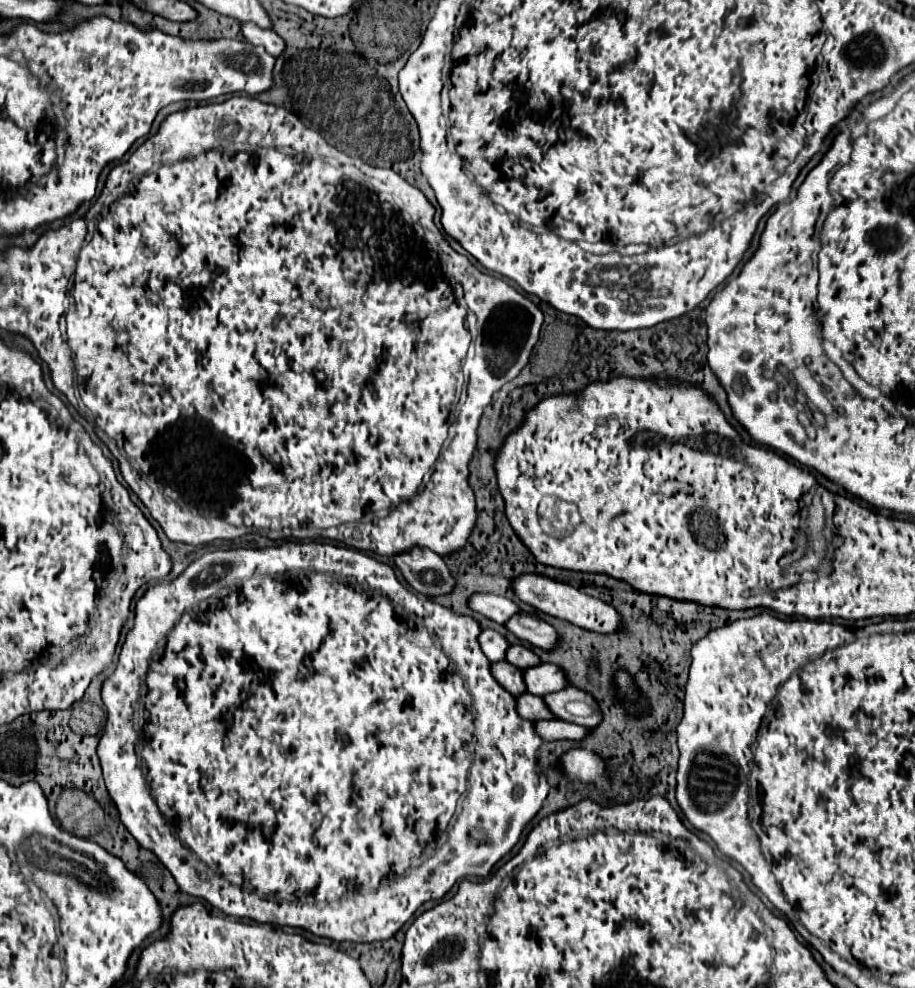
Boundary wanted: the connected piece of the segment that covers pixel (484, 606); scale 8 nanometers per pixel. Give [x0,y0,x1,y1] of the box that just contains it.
[469,592,519,624]

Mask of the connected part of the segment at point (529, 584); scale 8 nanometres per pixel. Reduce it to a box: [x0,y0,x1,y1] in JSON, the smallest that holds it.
[511,574,619,634]

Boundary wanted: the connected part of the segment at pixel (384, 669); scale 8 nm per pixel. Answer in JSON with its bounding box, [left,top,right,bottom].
[97,542,549,942]

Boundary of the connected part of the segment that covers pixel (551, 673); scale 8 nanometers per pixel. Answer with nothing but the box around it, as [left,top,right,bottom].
[523,664,567,696]

